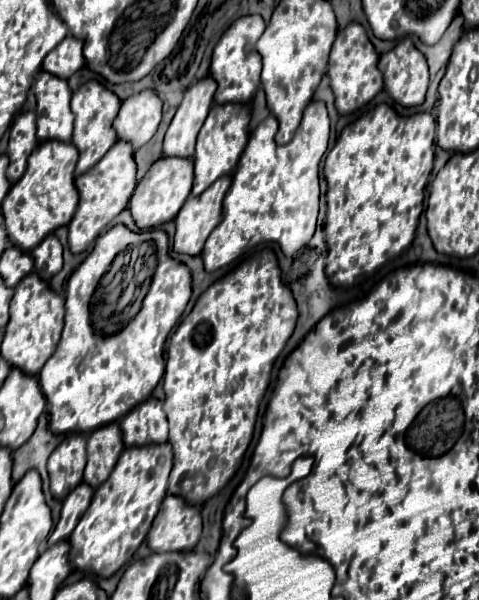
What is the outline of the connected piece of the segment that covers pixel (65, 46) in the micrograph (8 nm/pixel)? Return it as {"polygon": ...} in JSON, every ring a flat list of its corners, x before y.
{"polygon":[[66,36,46,58,42,68,54,76,60,78,70,78,76,70,84,66,84,56,82,56,82,40,74,36]]}

